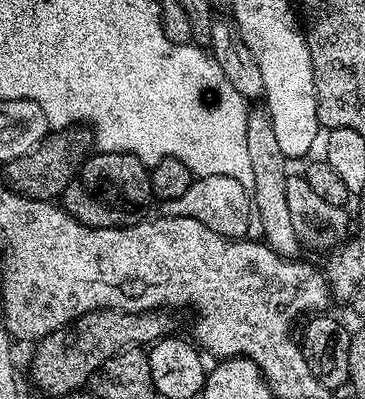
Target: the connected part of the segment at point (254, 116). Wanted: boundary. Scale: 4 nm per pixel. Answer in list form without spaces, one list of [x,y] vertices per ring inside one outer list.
[[[256,106],[248,113],[246,122],[246,151],[250,153],[250,170],[252,171],[252,183],[254,190],[250,194],[254,210],[262,218],[263,243],[273,248],[277,254],[285,258],[297,255],[300,248],[298,229],[290,218],[290,206],[286,202],[286,182],[290,175],[289,169],[284,169],[286,157],[277,143],[277,135],[274,134],[274,126],[271,125],[271,117],[264,106]]]

